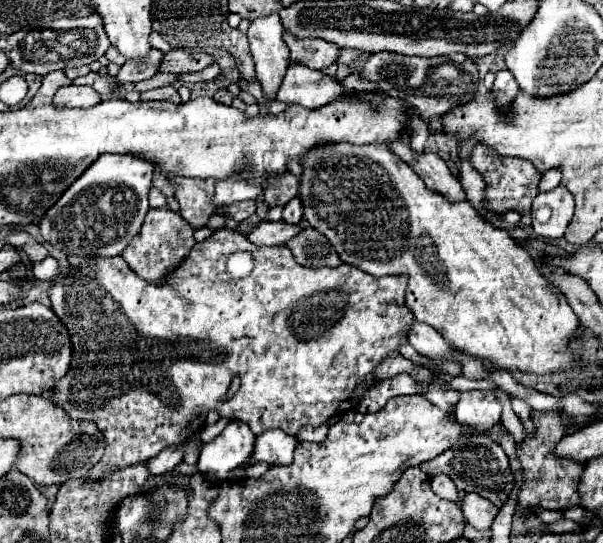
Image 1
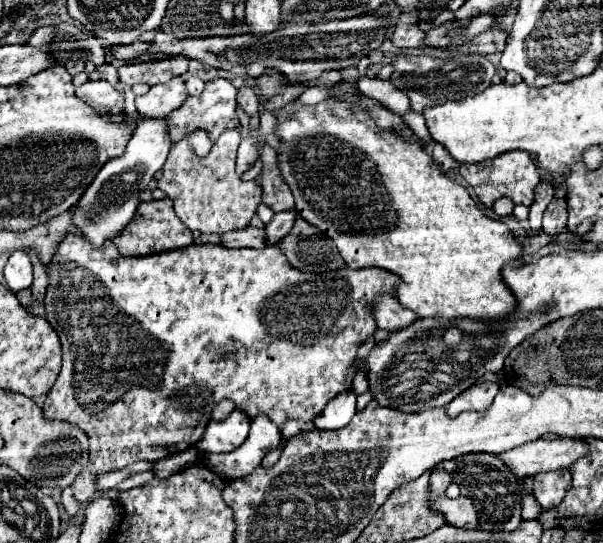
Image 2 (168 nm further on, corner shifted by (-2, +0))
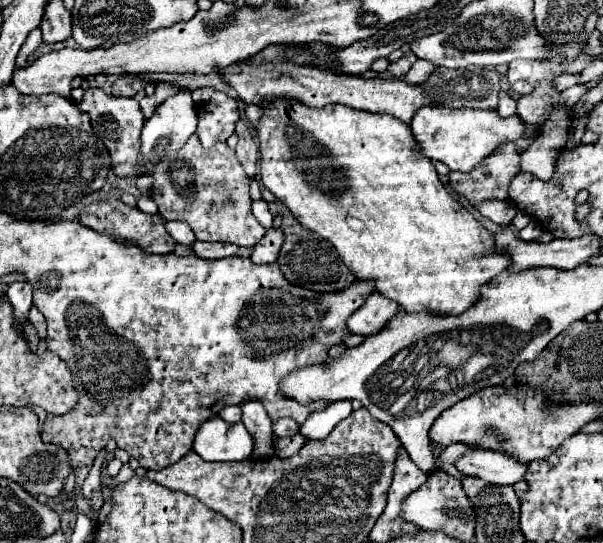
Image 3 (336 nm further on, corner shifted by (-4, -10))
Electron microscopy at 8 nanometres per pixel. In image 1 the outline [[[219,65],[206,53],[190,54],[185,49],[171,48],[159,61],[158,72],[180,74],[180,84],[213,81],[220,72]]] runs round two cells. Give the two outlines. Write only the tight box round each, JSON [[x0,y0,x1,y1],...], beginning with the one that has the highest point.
[[158,48,213,74],[180,64,220,84]]

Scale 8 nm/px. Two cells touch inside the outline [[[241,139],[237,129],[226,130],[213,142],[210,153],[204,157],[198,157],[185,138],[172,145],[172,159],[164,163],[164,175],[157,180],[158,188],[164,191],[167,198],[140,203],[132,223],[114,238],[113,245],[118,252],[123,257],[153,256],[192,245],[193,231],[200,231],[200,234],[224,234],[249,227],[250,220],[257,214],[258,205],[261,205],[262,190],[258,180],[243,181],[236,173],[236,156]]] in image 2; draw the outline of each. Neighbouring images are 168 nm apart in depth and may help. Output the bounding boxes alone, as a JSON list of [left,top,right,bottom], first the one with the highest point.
[[158,129,261,234],[113,198,193,257]]

